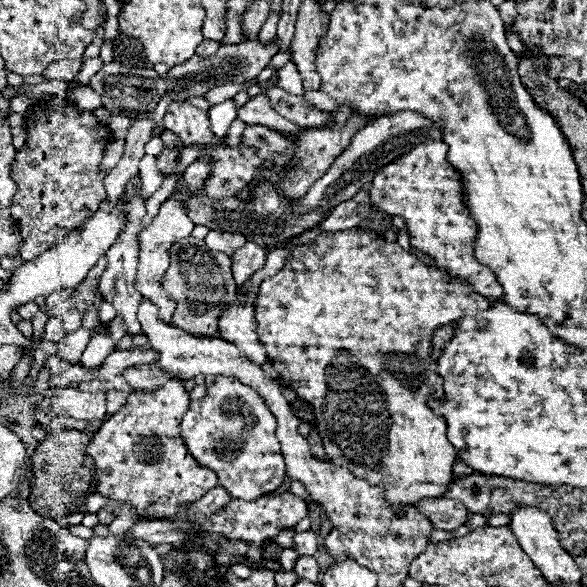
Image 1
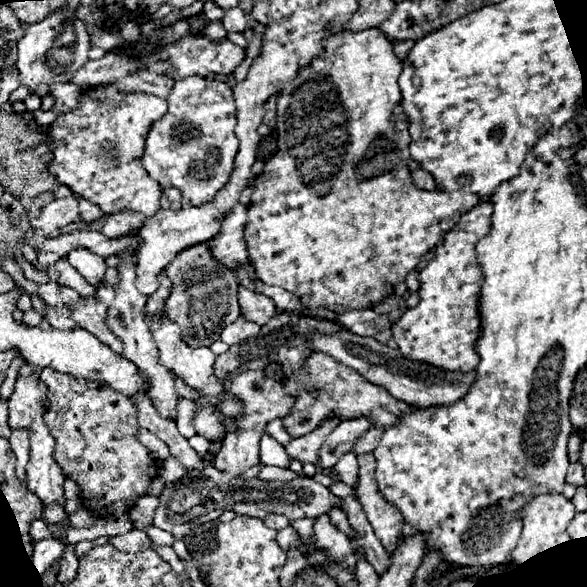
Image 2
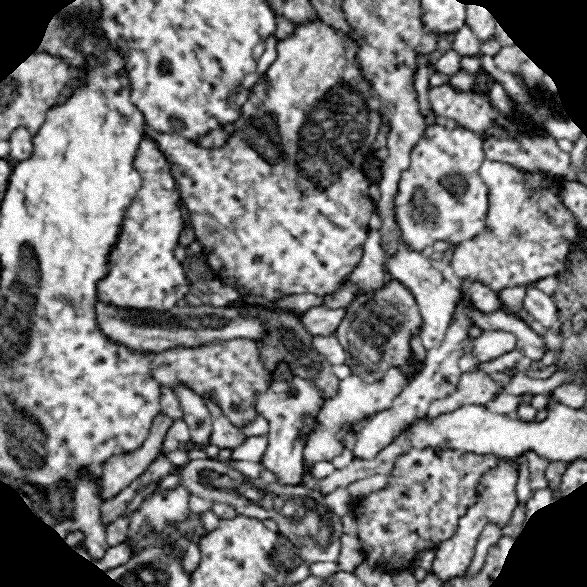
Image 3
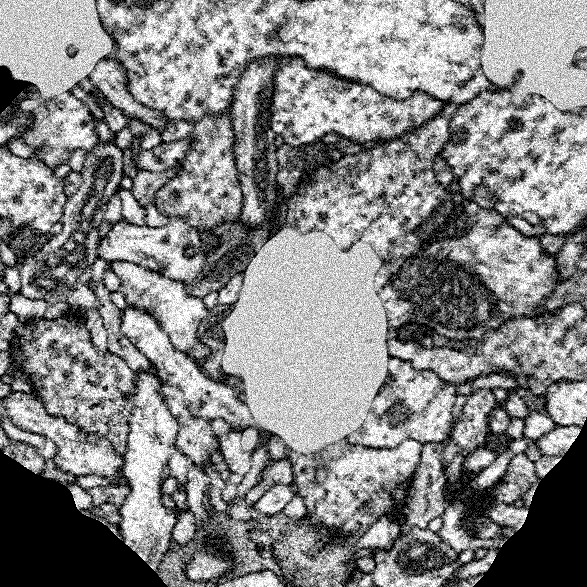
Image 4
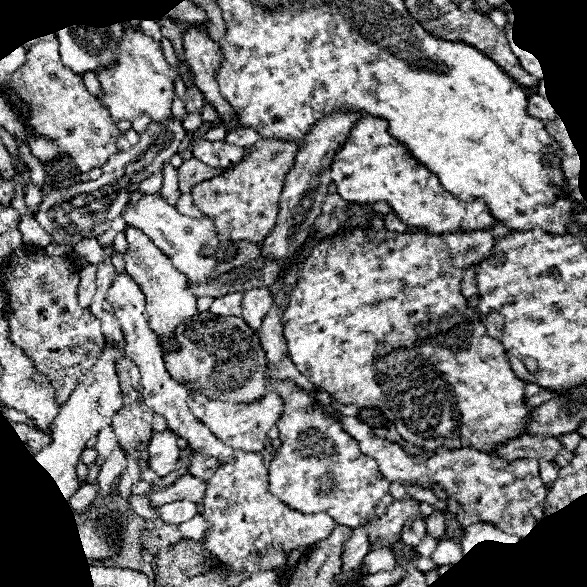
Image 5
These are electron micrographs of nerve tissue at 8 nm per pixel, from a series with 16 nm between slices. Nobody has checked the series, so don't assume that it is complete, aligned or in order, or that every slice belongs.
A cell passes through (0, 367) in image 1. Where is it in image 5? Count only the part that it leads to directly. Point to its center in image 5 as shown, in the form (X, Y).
(83, 497)

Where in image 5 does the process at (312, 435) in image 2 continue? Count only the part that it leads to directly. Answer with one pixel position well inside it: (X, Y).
(193, 172)

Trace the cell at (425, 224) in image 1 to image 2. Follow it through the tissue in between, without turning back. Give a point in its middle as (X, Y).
(442, 329)

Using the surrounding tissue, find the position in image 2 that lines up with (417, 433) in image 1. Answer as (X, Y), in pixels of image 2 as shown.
(370, 93)

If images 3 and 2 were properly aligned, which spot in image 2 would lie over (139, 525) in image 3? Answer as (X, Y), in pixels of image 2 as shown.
(349, 566)

